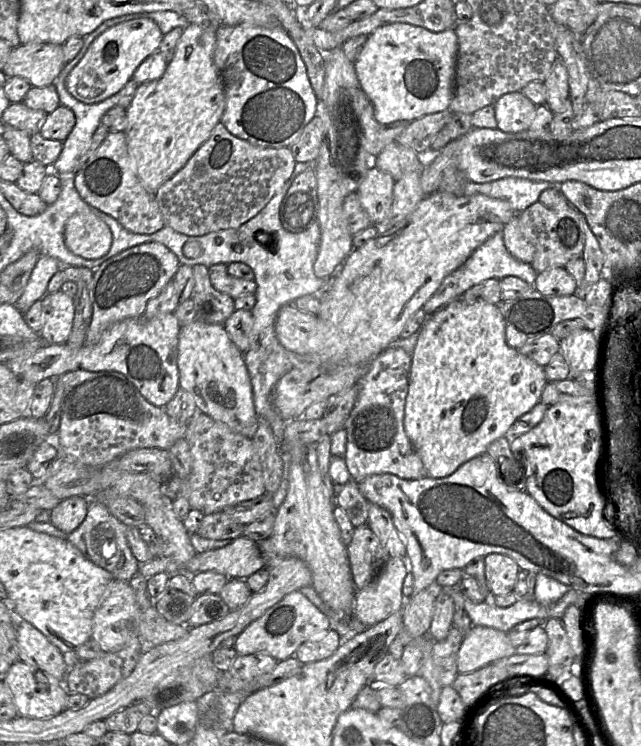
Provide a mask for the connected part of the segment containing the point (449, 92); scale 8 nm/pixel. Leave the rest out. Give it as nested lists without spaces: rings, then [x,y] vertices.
[[[407,23],[375,29],[354,61],[362,90],[371,101],[380,124],[414,121],[447,110],[453,96],[458,40],[451,29],[432,32]]]

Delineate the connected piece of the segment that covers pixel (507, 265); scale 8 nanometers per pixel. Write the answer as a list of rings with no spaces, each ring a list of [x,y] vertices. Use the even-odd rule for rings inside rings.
[[[498,232],[479,246],[463,264],[455,299],[491,278],[501,280],[507,276],[515,276],[533,287],[537,274],[530,264],[514,258],[508,252],[502,232]]]

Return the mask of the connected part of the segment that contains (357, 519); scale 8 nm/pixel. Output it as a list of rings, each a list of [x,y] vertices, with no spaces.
[[[350,481],[339,486],[339,491],[335,497],[335,505],[346,513],[355,528],[367,524],[369,502],[361,493],[357,482]]]

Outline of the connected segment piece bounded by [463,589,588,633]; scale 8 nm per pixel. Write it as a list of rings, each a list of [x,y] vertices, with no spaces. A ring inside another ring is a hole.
[[[570,589],[553,605],[541,605],[535,598],[521,598],[513,605],[501,608],[494,605],[490,600],[475,603],[463,595],[463,603],[473,626],[495,628],[507,633],[516,625],[529,619],[562,619],[564,612],[570,605],[586,596],[588,594],[581,594]]]

